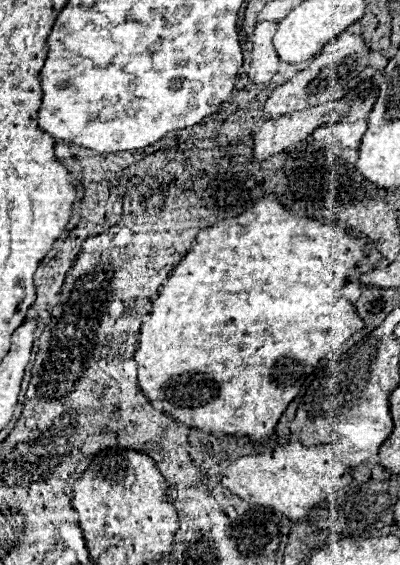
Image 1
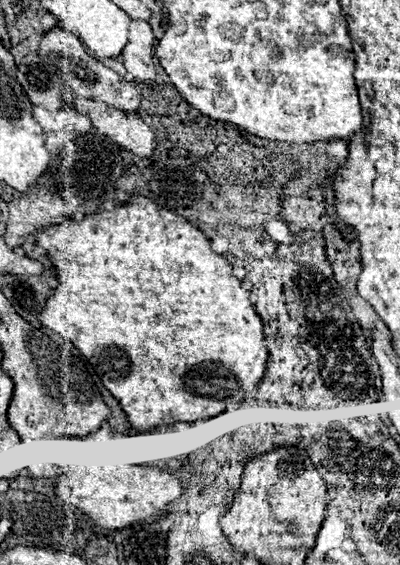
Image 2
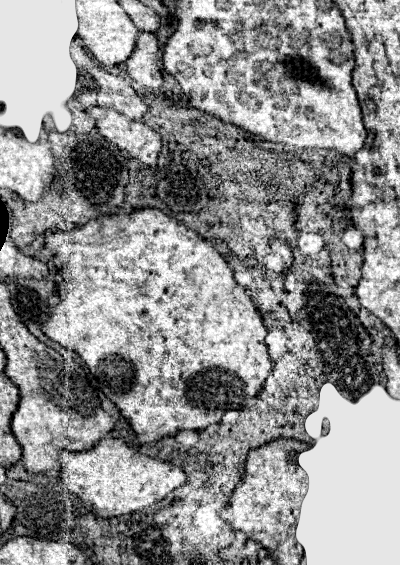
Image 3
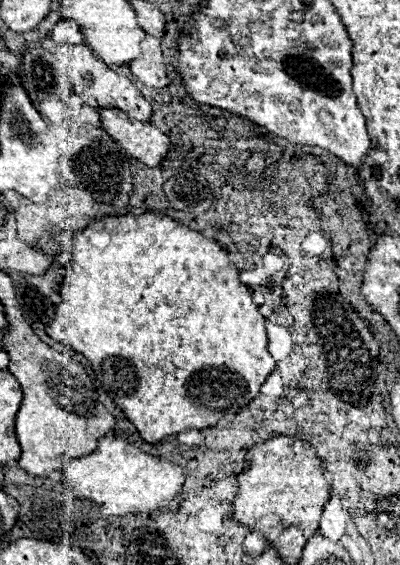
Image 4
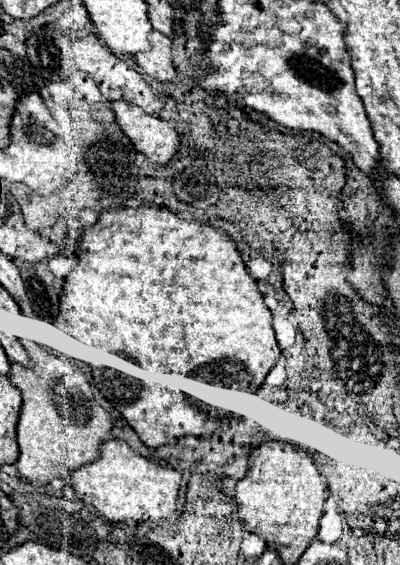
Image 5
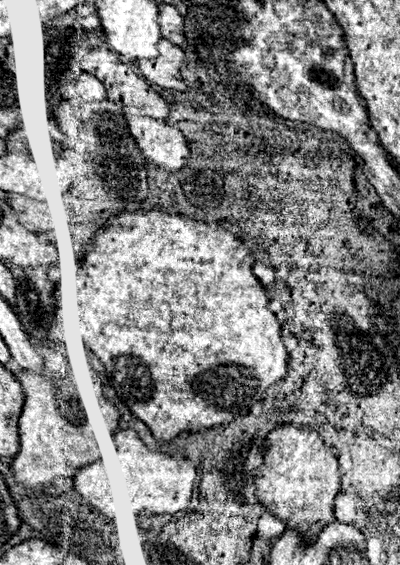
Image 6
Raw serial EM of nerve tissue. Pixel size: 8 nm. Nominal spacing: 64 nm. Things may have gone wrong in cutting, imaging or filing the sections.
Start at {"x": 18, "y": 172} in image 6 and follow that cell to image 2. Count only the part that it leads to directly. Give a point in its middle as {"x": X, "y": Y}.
{"x": 15, "y": 150}

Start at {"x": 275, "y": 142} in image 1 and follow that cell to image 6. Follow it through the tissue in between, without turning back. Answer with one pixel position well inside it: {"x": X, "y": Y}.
{"x": 164, "y": 146}

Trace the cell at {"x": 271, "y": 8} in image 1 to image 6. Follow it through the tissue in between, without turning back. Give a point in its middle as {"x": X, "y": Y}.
{"x": 173, "y": 25}

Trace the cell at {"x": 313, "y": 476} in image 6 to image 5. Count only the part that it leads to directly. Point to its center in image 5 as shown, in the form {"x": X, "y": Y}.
{"x": 282, "y": 498}

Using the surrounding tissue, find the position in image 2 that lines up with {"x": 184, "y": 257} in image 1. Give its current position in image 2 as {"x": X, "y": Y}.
{"x": 214, "y": 251}

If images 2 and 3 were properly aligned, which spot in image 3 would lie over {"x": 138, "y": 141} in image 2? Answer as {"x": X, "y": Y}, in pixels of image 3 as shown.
{"x": 139, "y": 146}

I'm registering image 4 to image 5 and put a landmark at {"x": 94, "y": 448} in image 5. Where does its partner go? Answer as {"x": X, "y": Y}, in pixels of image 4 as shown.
{"x": 96, "y": 443}

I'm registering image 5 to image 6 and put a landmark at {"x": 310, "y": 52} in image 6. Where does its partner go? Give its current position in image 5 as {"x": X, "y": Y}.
{"x": 305, "y": 51}

